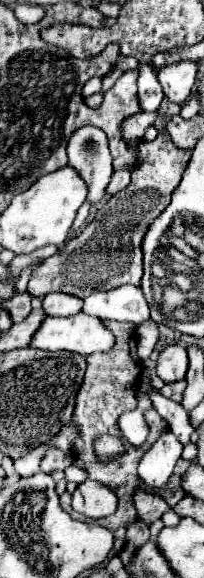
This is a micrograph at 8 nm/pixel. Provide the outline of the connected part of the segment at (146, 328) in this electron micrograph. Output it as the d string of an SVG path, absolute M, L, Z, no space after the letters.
M148 319L148 321L138 325L136 334L138 334L137 353L140 355L140 359L144 361L144 359L148 359L152 355L156 343L158 343L158 337L160 337L158 325L152 319Z

